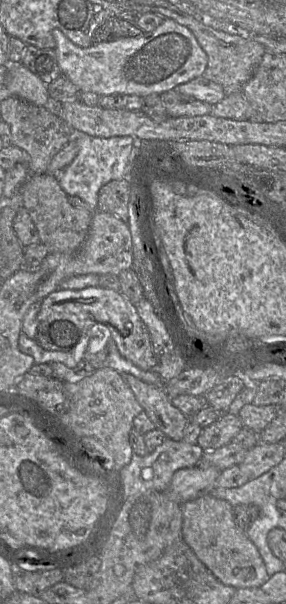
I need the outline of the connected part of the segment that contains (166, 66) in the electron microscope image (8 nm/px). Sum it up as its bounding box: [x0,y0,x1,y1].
[54,18,208,95]

